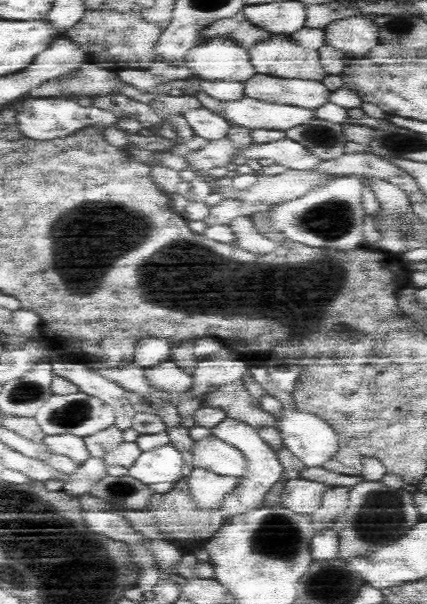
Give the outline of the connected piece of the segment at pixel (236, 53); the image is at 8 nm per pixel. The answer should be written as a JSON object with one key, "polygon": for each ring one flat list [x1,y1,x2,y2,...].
{"polygon":[[214,38,200,42,194,46,188,56,186,64,192,74,200,80,248,80,256,74,254,66,250,64,248,52,234,42]]}

